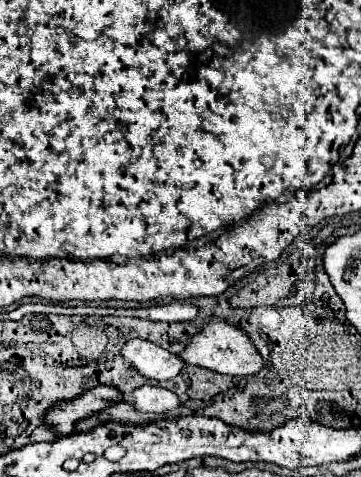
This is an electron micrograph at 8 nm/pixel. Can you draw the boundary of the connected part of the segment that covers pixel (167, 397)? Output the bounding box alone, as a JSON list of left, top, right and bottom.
[130,386,178,414]

